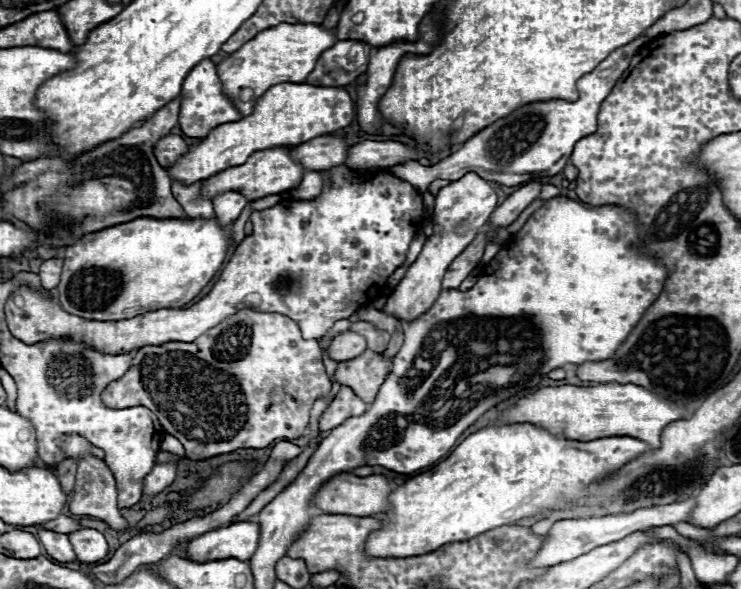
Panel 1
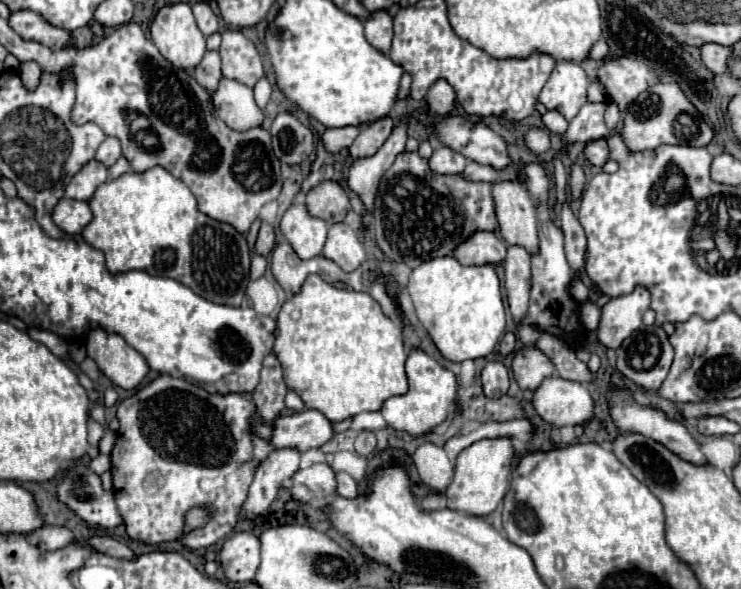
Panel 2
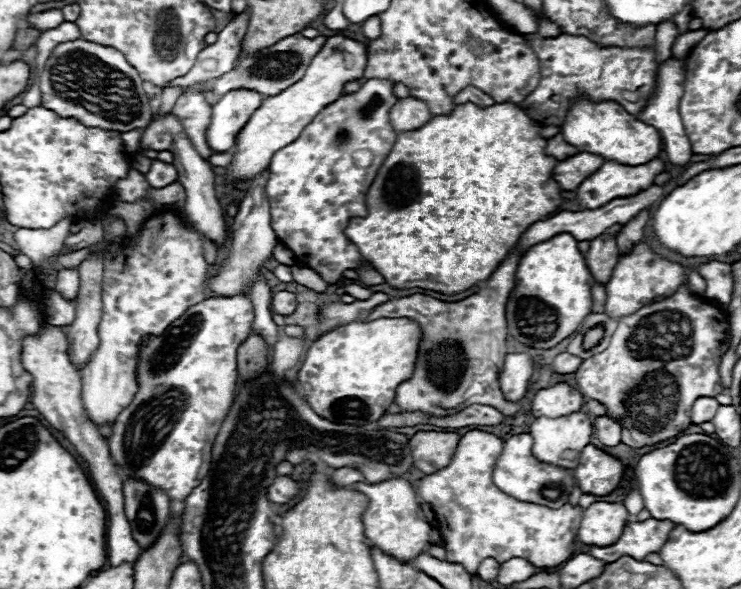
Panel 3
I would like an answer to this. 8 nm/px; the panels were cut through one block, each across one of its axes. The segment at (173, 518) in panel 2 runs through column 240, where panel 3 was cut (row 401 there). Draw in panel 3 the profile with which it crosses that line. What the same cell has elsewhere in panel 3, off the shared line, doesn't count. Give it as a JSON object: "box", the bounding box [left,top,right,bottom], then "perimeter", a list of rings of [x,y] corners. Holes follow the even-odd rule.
{"box":[368,254,518,416],"perimeter":[[[510,254],[496,272],[486,280],[478,294],[460,302],[442,302],[426,294],[412,294],[376,306],[368,320],[376,318],[412,318],[422,326],[424,338],[416,358],[416,368],[410,380],[396,390],[396,404],[400,410],[422,410],[434,416],[450,416],[468,408],[470,404],[490,404],[514,416],[518,404],[504,402],[500,396],[498,372],[506,356],[506,300],[514,288],[514,272],[518,256]]]}

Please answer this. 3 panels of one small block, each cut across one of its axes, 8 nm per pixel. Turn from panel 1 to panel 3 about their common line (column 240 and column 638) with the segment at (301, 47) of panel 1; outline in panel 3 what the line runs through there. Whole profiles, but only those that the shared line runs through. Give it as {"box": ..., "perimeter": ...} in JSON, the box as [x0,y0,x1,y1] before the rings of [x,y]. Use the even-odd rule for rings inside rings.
{"box":[520,36,660,126],"perimeter":[[[558,36],[558,38],[534,38],[530,40],[532,50],[540,60],[540,84],[538,88],[520,102],[520,108],[536,120],[540,126],[562,126],[568,104],[578,92],[586,92],[594,102],[614,100],[630,114],[640,114],[646,102],[628,102],[622,92],[640,90],[652,94],[656,90],[656,78],[660,64],[656,62],[654,48],[598,48],[586,36]]]}

